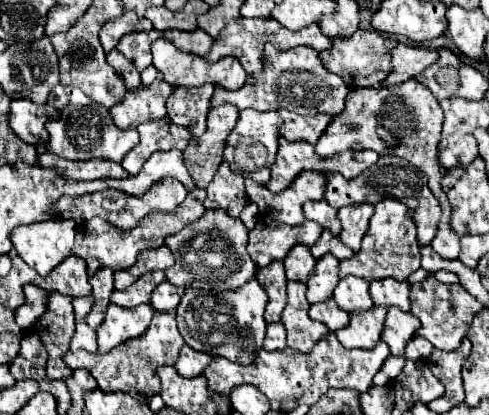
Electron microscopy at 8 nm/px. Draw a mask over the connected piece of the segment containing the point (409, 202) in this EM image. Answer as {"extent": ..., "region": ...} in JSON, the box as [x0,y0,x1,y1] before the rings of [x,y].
{"extent":[325,155,441,245],"region":[[[385,155],[375,165],[365,169],[357,179],[345,179],[343,175],[325,175],[325,201],[333,209],[353,205],[353,203],[371,203],[371,205],[375,205],[385,197],[393,197],[393,199],[405,203],[407,207],[415,209],[413,221],[417,225],[417,239],[419,239],[421,245],[429,245],[431,239],[437,233],[437,227],[439,227],[441,205],[435,199],[435,195],[429,191],[425,175],[415,165],[411,165],[411,163],[407,163],[399,157],[387,157]]]}

